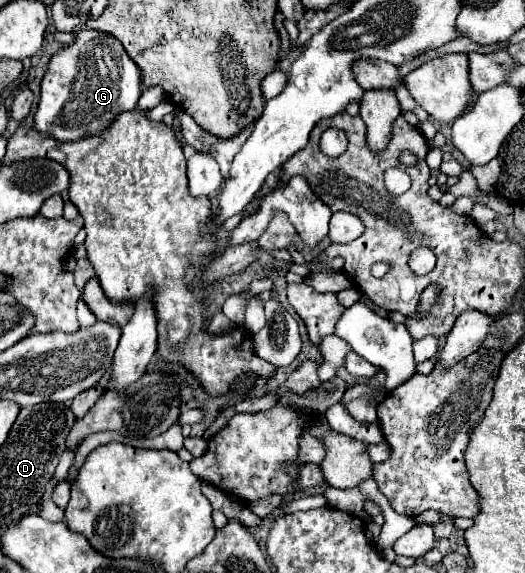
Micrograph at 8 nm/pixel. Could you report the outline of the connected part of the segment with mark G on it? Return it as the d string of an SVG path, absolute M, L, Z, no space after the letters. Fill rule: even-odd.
M78 28L70 46L56 52L40 84L34 126L40 134L68 142L96 136L124 110L134 110L142 94L142 74L122 44L108 32Z

